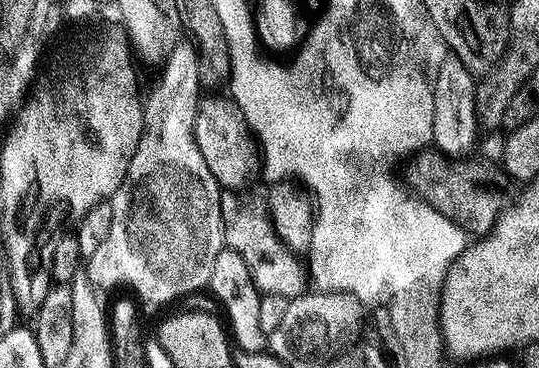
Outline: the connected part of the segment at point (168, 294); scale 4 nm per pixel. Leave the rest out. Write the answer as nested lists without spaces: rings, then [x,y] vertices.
[[[187,39],[179,40],[170,49],[163,67],[163,75],[159,79],[159,86],[156,87],[151,98],[149,96],[146,98],[143,107],[144,127],[143,134],[139,136],[137,151],[125,171],[125,179],[121,183],[121,187],[117,187],[115,194],[109,198],[109,204],[113,211],[112,223],[106,226],[105,232],[107,234],[104,235],[103,242],[92,251],[91,258],[88,261],[86,258],[85,261],[85,275],[89,278],[92,285],[100,290],[111,289],[114,285],[128,285],[129,288],[135,289],[136,294],[134,293],[134,296],[140,302],[142,302],[141,300],[152,301],[155,305],[163,305],[166,301],[175,301],[178,297],[185,296],[186,293],[195,293],[202,285],[204,288],[211,280],[213,259],[217,259],[217,255],[225,247],[223,244],[223,224],[221,223],[221,199],[223,198],[223,193],[221,192],[221,186],[217,183],[217,179],[213,179],[213,171],[209,171],[209,167],[205,167],[205,159],[201,159],[201,151],[197,147],[197,139],[195,138],[195,116],[197,115],[201,90],[197,79],[197,51],[194,44]]]

